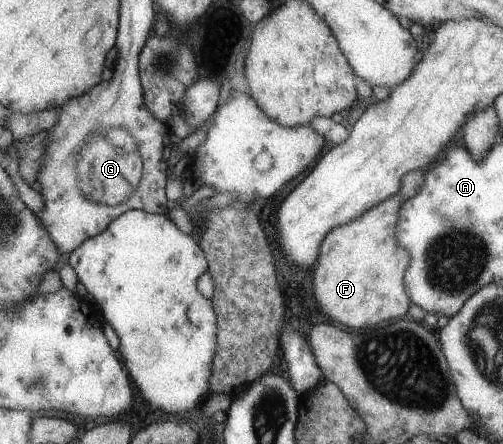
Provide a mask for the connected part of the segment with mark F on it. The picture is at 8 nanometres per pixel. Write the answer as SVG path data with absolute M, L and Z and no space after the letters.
M400 192L388 196L352 222L332 228L322 238L317 267L312 272L312 294L330 322L346 326L348 330L362 331L407 314L410 302L404 276L410 256L398 246L394 236L402 201Z

